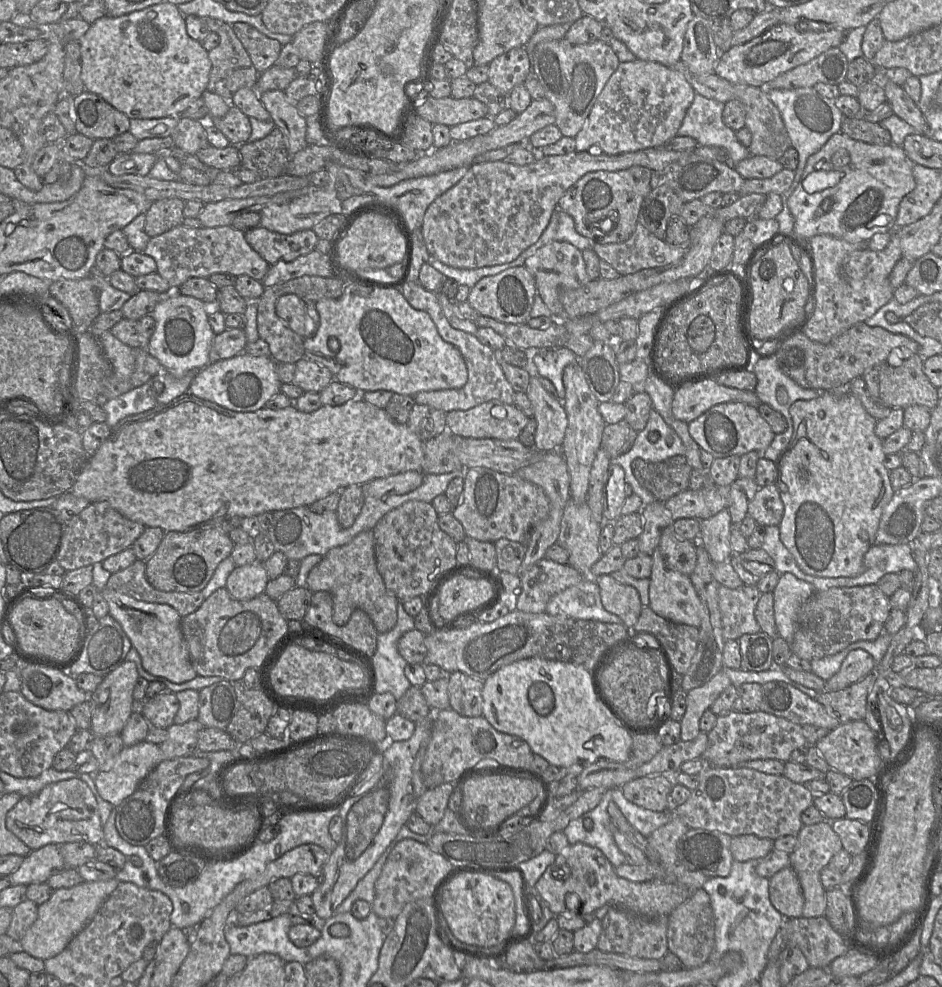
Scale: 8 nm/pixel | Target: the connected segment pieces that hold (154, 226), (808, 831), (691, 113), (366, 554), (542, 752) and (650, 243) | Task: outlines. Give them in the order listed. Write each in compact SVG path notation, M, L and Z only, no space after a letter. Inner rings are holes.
M166 198L153 201L145 212L145 232L151 238L183 224L185 201Z
M829 820L812 825L803 825L797 837L796 849L790 854L790 866L798 875L804 893L802 916L805 918L824 916L826 889L821 883L820 873L823 868L828 866L831 858L843 849L841 839L834 832Z
M696 93L677 135L692 137L698 145L721 147L726 153L726 161L734 166L751 153L737 139L735 131L724 124L723 109L722 102Z
M372 530L361 532L350 543L329 550L311 569L306 584L312 593L327 591L332 595L333 621L336 625L347 624L355 609L369 615L378 633L391 631L397 623L399 600L387 590L377 570Z
M538 657L516 661L501 667L483 682L482 698L482 717L484 717L497 731L512 736L517 736L525 741L534 754L544 758L550 765L556 766L558 768L563 768L572 766L574 764L580 764L584 767L585 765L592 764L601 758L605 758L617 763L624 763L630 757L632 735L625 731L621 726L619 726L614 721L608 710L598 701L595 694L592 675L582 666L568 662L547 660Z
M640 221L626 241L593 245L600 260L606 261L622 276L674 263L683 258L688 249L658 239Z

